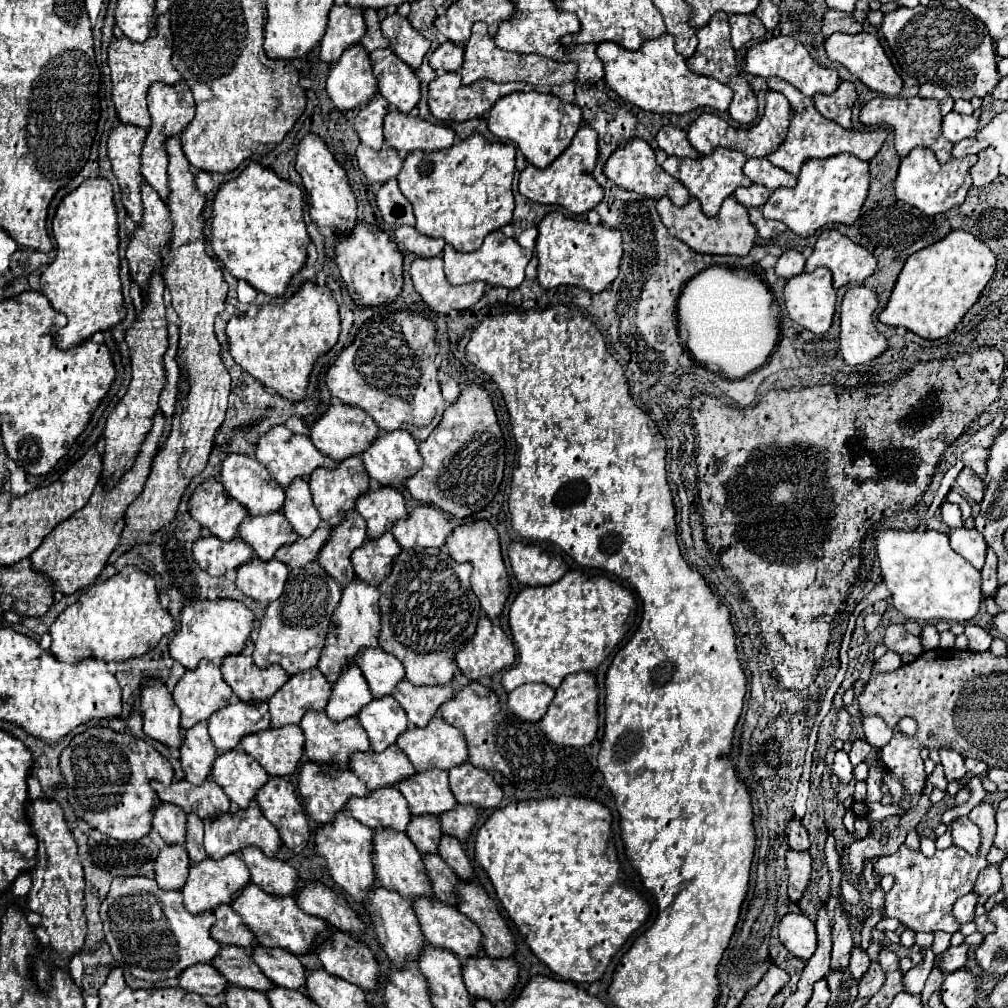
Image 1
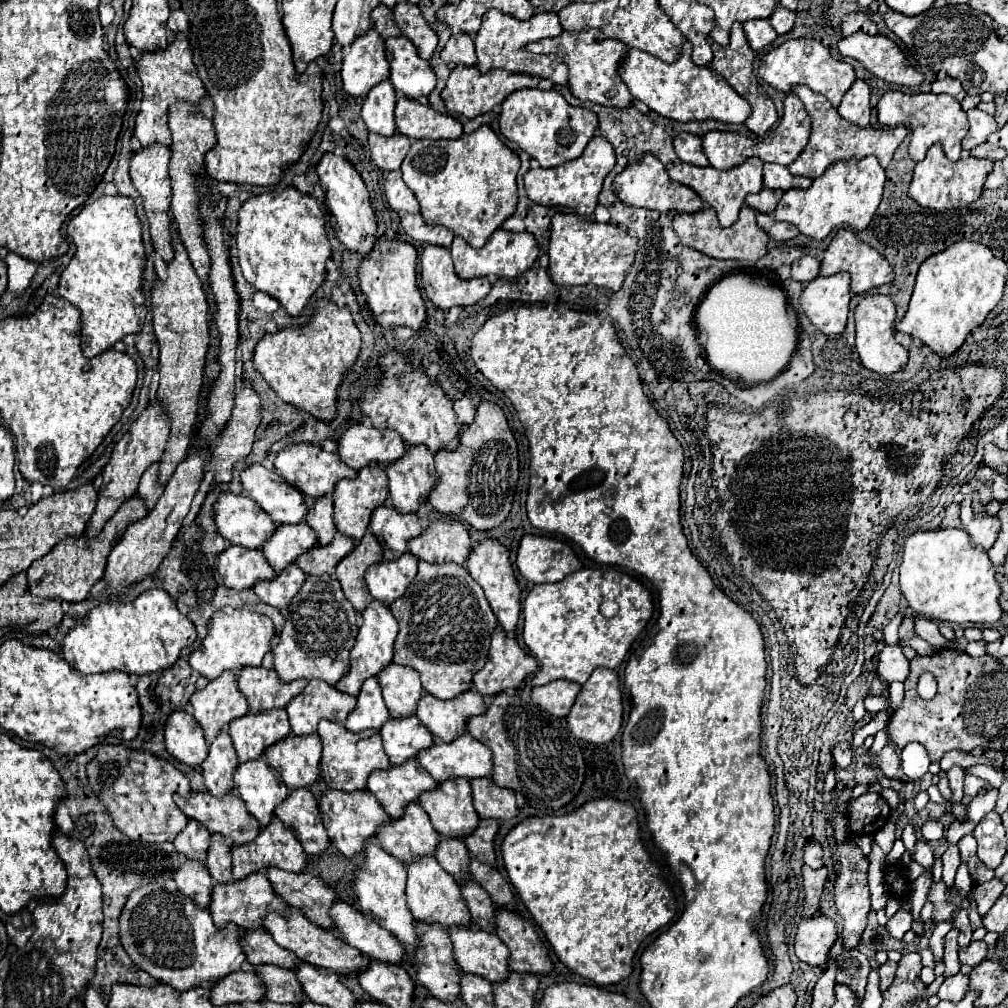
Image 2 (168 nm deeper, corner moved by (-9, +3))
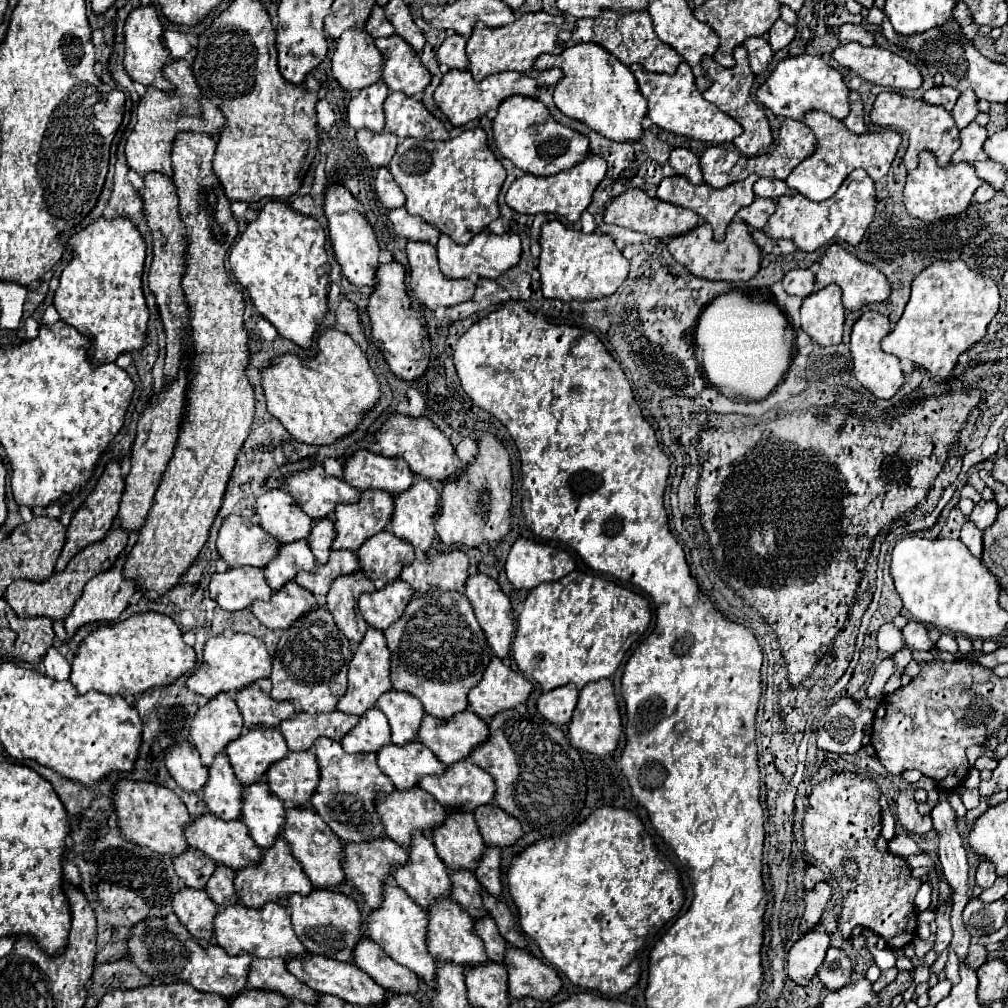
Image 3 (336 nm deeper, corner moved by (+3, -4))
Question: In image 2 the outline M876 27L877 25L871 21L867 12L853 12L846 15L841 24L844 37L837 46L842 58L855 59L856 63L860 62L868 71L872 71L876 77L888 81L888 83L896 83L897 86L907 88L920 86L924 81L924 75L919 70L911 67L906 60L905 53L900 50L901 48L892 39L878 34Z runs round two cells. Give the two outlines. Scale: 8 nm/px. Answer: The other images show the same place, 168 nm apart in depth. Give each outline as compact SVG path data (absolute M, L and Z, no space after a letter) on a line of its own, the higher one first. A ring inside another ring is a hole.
M853 12L842 19L841 31L844 37L854 35L854 33L866 33L869 35L878 34L877 25L869 18L867 12Z
M854 33L843 37L837 49L842 58L855 59L856 63L860 62L868 71L888 83L908 88L920 86L924 81L924 75L908 64L901 48L882 34Z

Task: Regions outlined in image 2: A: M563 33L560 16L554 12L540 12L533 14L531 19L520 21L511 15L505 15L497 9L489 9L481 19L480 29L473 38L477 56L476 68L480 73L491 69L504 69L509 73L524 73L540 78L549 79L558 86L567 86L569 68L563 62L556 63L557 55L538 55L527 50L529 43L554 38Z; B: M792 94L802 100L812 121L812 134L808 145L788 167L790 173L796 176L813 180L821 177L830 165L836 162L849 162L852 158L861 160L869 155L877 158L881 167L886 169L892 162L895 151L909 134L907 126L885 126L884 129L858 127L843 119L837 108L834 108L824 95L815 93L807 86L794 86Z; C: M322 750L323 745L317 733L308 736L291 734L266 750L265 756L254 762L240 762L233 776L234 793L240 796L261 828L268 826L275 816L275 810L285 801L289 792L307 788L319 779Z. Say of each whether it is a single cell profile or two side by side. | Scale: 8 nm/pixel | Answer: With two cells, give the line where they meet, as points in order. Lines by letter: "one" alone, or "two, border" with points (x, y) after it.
A: one
B: one
C: two, border (265, 756), (267, 762), (279, 774), (281, 781), (289, 791)

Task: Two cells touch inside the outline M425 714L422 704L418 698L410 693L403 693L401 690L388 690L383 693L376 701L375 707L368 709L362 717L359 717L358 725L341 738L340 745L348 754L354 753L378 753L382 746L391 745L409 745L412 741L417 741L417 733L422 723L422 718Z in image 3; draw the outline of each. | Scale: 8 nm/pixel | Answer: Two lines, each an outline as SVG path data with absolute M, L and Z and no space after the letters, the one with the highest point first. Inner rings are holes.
M388 690L376 701L375 707L384 713L390 725L391 743L409 745L417 741L417 733L425 714L418 698L401 690Z
M372 707L359 717L358 725L341 738L340 745L348 754L378 753L382 746L391 745L390 725L384 713L378 707Z

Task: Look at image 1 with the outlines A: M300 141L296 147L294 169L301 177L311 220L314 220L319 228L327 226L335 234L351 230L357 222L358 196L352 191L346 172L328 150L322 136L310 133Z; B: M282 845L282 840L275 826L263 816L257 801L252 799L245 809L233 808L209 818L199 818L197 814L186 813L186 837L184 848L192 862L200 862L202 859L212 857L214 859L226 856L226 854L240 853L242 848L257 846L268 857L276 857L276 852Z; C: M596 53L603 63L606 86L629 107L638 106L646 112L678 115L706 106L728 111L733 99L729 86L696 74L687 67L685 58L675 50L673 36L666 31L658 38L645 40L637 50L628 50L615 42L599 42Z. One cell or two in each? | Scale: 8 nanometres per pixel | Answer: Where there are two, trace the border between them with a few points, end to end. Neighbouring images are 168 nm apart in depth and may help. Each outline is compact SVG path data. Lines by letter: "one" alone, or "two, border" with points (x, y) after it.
A: one
B: two, border (203, 819), (202, 844), (204, 850), (209, 855)
C: one

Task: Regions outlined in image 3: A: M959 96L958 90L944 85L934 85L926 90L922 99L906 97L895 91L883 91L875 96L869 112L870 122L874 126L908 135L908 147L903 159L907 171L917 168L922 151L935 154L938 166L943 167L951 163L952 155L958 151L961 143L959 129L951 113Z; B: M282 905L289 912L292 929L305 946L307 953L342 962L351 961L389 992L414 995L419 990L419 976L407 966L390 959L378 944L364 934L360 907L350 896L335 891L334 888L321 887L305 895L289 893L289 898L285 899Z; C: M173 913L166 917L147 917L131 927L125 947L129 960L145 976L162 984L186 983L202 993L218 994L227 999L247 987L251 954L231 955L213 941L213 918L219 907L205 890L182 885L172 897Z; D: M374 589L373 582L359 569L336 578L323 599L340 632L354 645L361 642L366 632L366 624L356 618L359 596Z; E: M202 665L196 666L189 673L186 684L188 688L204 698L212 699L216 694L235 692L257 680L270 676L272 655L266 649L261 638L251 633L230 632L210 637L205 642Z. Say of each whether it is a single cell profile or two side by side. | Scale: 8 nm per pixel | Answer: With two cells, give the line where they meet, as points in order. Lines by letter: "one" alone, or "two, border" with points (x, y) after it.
A: two, border (922, 98), (930, 104), (939, 104), (950, 111)
B: two, border (363, 933), (352, 948), (352, 960)
C: two, border (174, 912), (177, 919), (195, 937), (212, 941)
D: one
E: one

